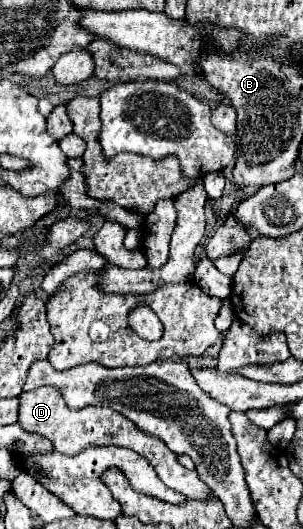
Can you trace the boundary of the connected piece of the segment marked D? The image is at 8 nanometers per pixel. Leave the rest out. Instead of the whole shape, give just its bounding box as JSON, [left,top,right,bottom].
[18,387,210,499]

